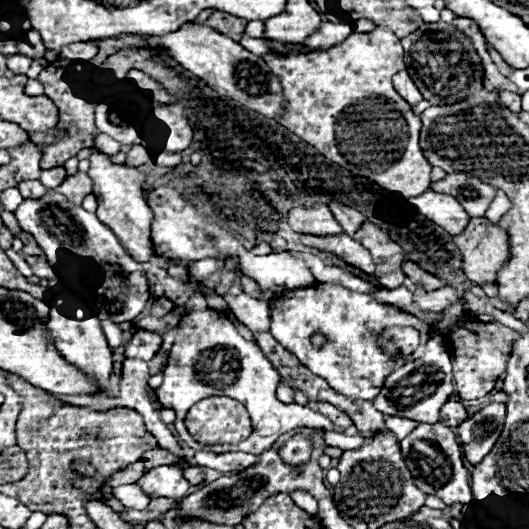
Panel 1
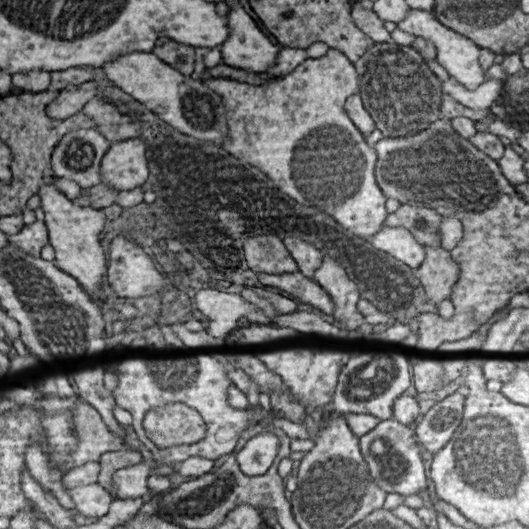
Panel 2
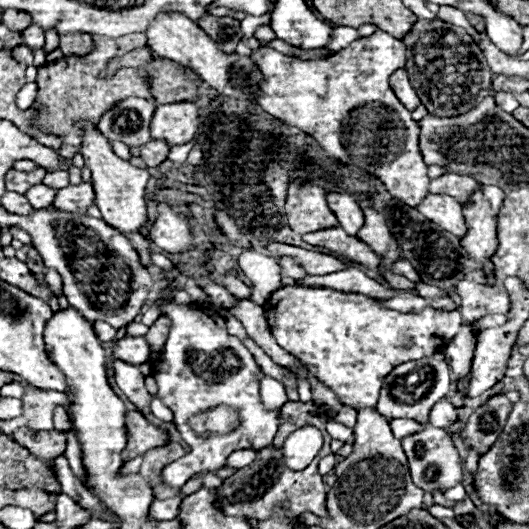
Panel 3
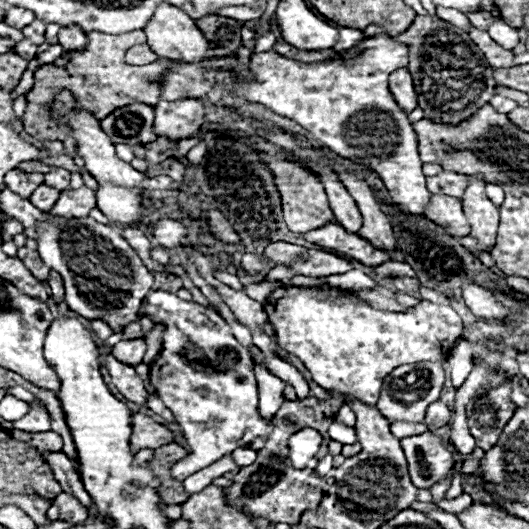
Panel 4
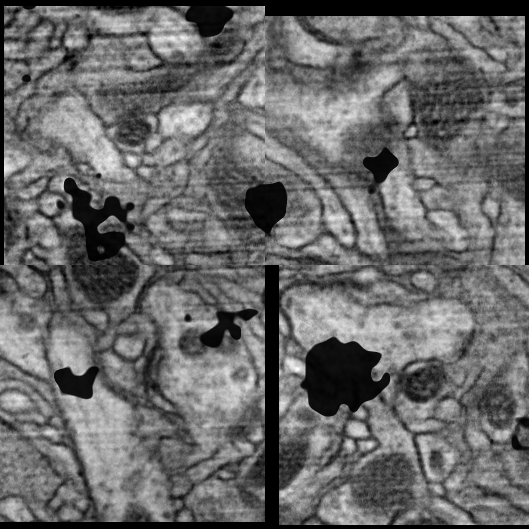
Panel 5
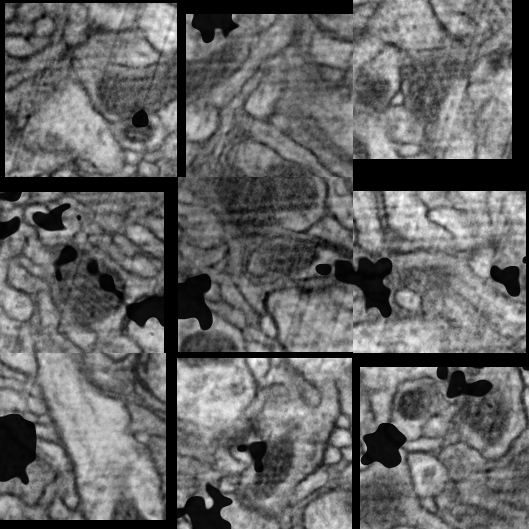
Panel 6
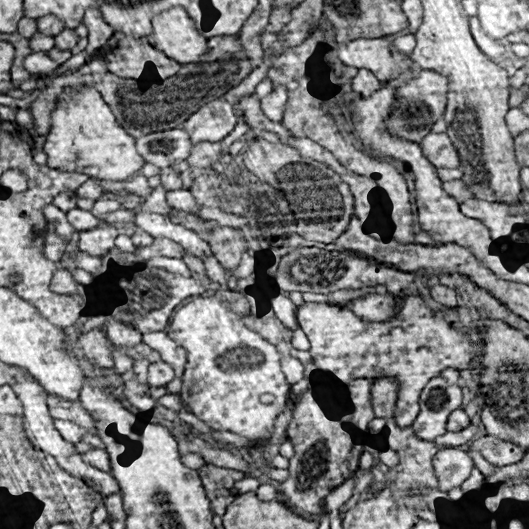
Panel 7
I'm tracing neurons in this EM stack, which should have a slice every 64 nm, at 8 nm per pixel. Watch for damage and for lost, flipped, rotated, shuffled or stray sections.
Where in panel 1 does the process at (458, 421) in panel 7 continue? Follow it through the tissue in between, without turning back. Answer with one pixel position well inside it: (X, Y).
(453, 413)

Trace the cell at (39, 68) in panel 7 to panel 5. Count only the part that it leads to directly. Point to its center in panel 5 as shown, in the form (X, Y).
(10, 50)

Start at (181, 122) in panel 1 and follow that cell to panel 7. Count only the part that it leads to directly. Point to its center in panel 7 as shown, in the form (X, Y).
(214, 121)

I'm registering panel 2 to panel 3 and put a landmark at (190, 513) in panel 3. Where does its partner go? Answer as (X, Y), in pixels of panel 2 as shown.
(150, 520)

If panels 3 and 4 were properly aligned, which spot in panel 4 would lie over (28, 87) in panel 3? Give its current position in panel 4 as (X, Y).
(28, 87)

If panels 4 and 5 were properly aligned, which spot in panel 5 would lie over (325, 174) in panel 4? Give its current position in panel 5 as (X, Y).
(321, 189)

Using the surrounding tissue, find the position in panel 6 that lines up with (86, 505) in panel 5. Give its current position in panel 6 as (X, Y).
(75, 503)

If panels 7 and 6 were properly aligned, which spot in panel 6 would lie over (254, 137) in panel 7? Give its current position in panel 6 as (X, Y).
(238, 137)

